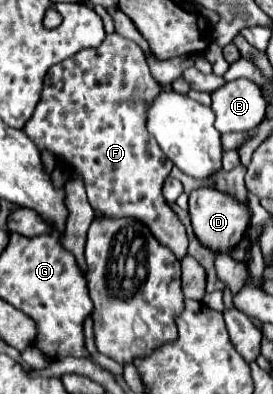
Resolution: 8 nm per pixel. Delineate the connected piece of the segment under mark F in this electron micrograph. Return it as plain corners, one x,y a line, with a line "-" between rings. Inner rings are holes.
113,33
105,37
105,43
101,43
101,47
79,51
75,59
67,59
67,63
51,67
45,79
39,107
35,109
33,119
27,121
25,133
41,151
53,151
55,157
71,167
73,173
79,173
83,177
93,209
99,209
103,215
133,215
151,229
161,245
169,247
175,253
177,261
181,261
187,255
187,233
161,195
163,181
167,179
173,163
163,155
155,139
151,139
151,135
147,135
145,131
147,101
153,99
159,89
159,83
149,73
141,47
135,41
123,39
121,35

